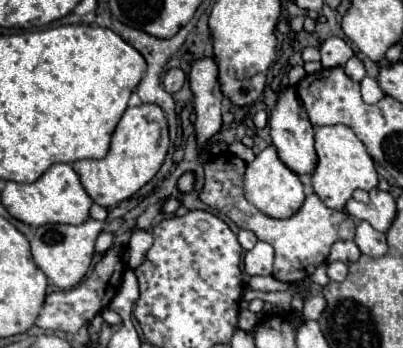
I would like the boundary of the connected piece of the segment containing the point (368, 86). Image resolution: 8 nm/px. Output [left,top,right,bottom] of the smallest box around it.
[360,76,384,104]

